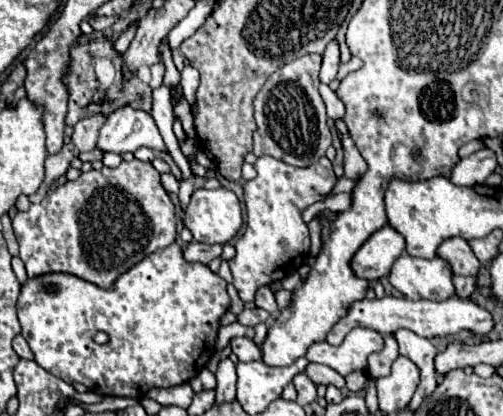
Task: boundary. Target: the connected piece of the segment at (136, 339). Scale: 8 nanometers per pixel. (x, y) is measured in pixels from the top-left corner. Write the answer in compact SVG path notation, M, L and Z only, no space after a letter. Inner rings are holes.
M171 244L165 250L153 252L151 256L145 256L139 264L135 264L131 270L127 270L125 274L121 274L117 278L117 284L109 290L103 290L91 282L85 282L73 274L43 274L37 276L33 280L29 280L19 294L17 300L17 314L19 314L19 322L21 322L21 336L29 342L33 354L35 354L35 362L45 368L47 372L55 374L57 378L73 384L73 382L81 382L83 386L87 386L89 390L103 394L103 396L129 396L129 398L143 398L151 388L171 388L183 382L189 382L201 368L207 366L207 362L211 360L211 346L215 350L215 340L217 340L217 330L219 330L219 318L227 312L229 308L229 294L227 294L227 282L223 278L219 278L215 272L211 272L205 264L189 264L183 260L181 248L179 244ZM95 332L107 332L109 334L109 342L99 346L93 342Z

